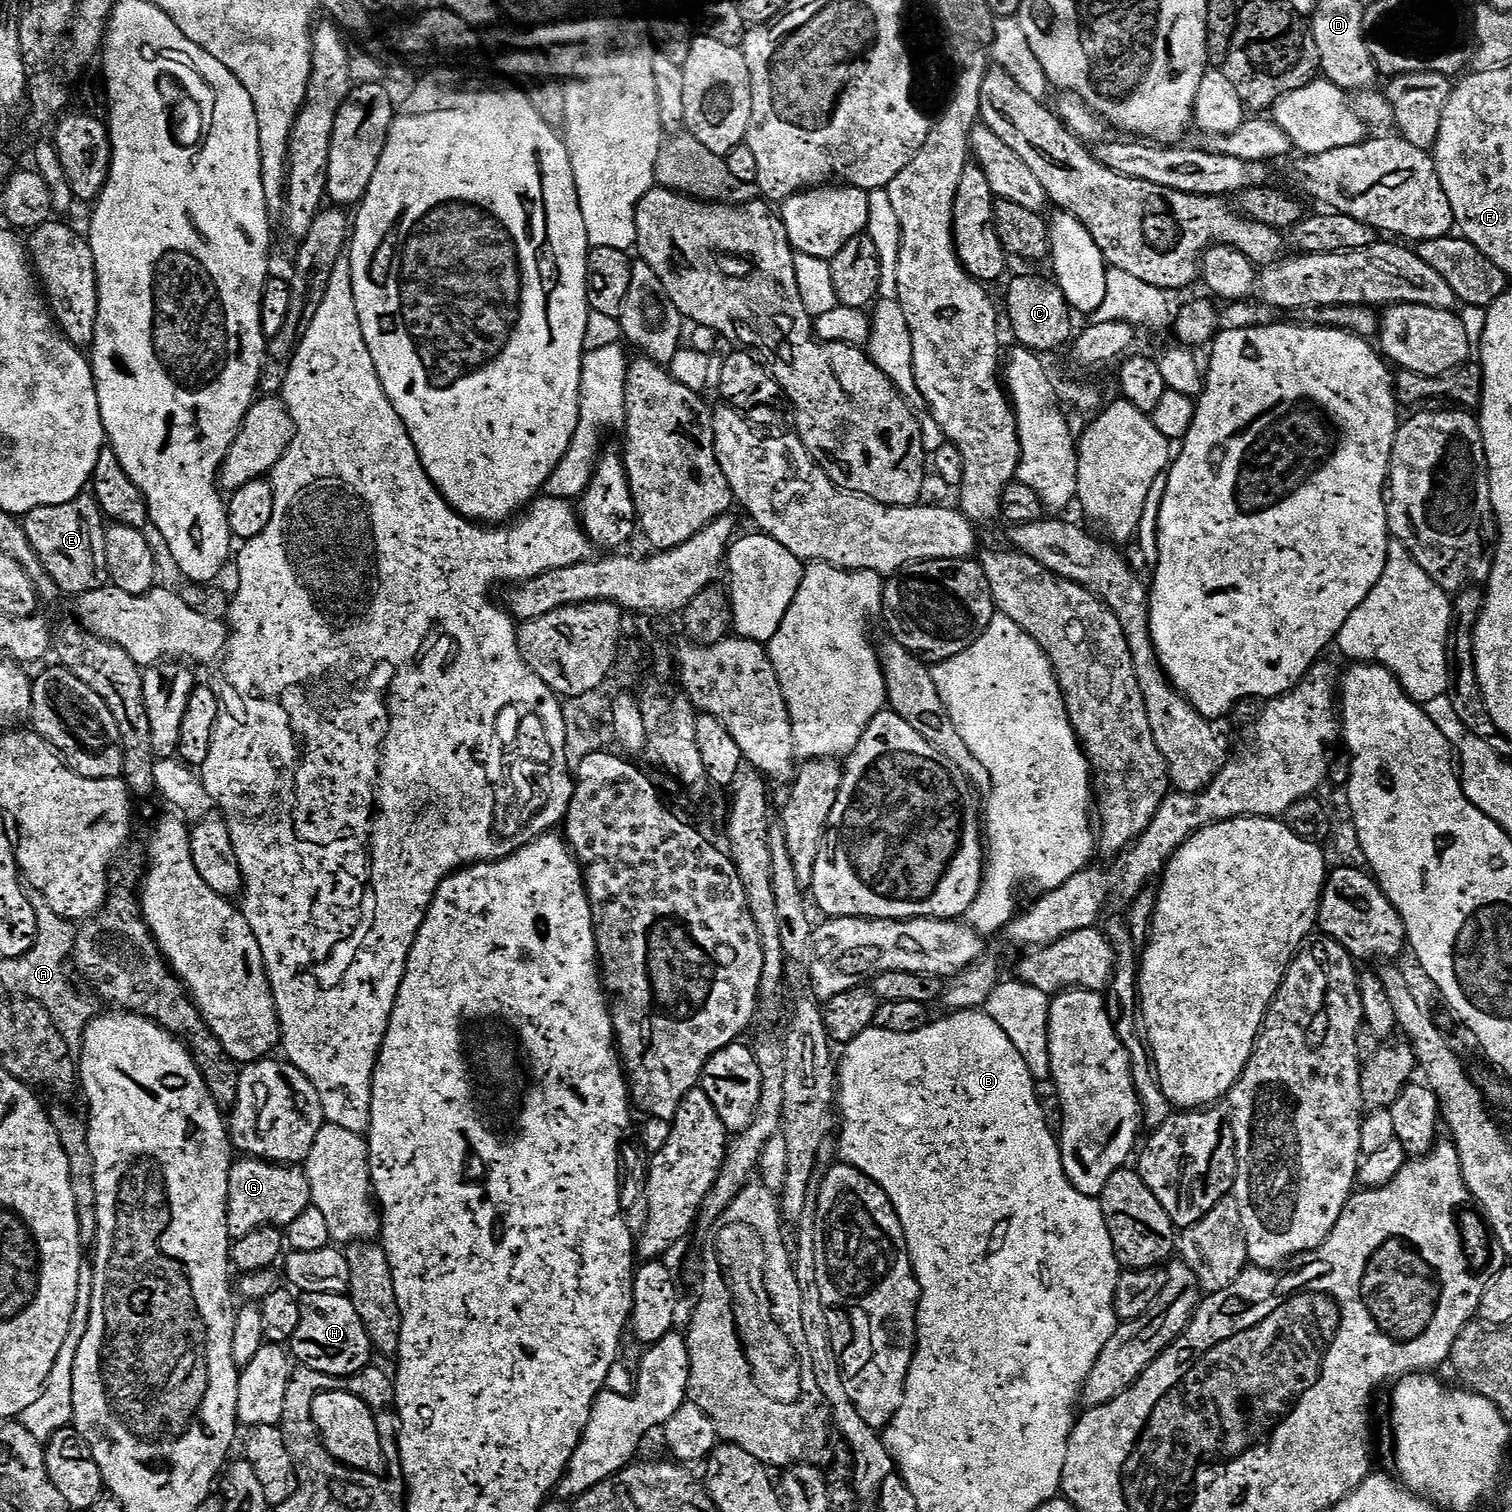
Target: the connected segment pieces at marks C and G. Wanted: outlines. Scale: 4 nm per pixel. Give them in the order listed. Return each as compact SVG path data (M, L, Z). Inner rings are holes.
M1036 274L1016 277L1008 286L1006 310L1010 326L1017 338L1016 342L1032 352L1049 354L1048 352L1062 347L1067 341L1069 343L1073 337L1074 312L1064 292L1051 277Z
M240 1158L233 1163L228 1183L228 1235L233 1240L240 1240L250 1230L258 1230L262 1226L271 1226L281 1230L287 1229L300 1214L312 1204L312 1187L308 1181L308 1173L303 1167L286 1164L273 1164L270 1160Z

